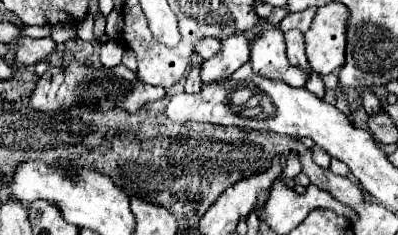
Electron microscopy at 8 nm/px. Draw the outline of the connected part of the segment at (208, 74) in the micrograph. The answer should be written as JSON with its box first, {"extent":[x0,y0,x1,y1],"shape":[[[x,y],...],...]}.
{"extent":[201,31,255,83],"shape":[[[255,31],[231,35],[227,41],[222,42],[221,51],[203,62],[201,67],[201,83],[217,83],[219,79],[227,79],[239,67],[249,60],[251,39],[255,37]]]}

